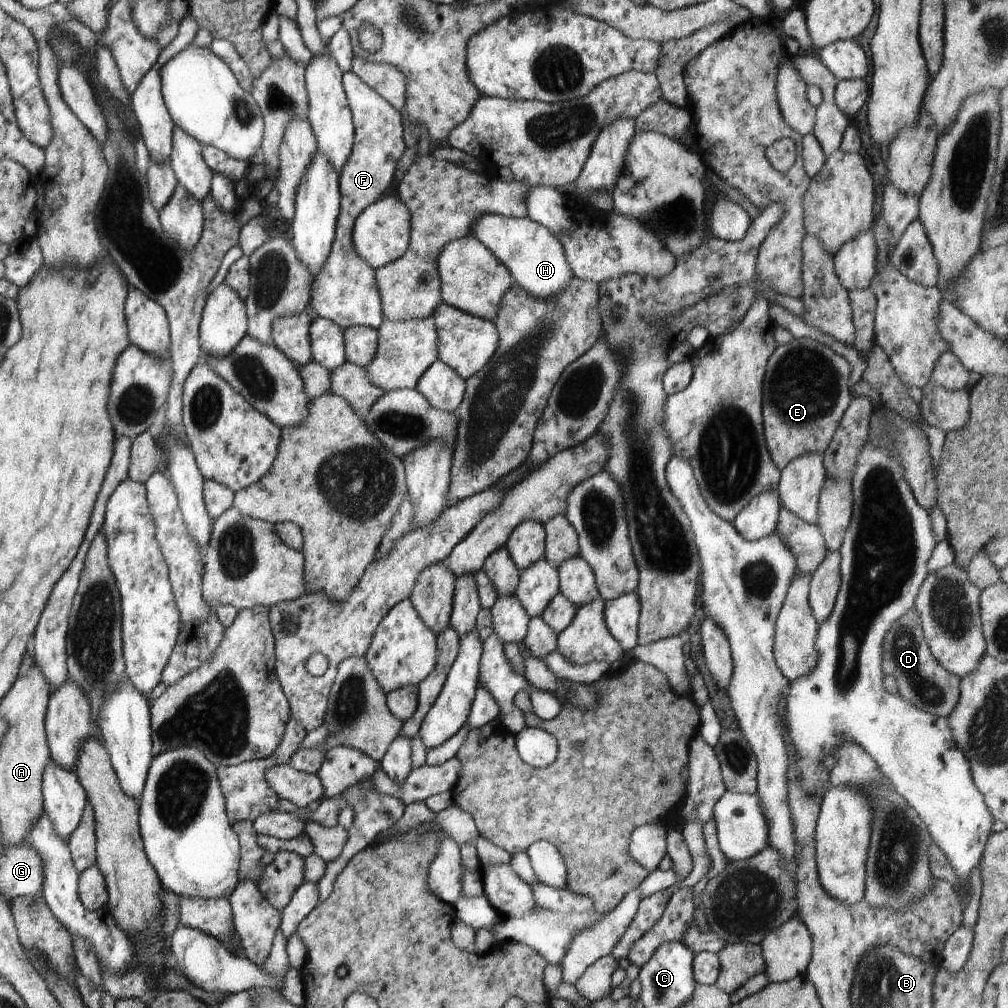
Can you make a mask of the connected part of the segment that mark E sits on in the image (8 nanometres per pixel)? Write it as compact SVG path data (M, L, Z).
M797 338L786 345L778 345L767 362L764 382L762 382L762 415L764 420L764 439L770 458L782 471L794 458L825 452L834 432L848 410L852 396L848 386L852 368L846 358L838 355L830 346L825 346L810 338Z

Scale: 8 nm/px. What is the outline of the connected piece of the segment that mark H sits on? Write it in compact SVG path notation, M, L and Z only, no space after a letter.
M482 214L472 222L472 234L506 266L514 283L530 296L544 300L560 294L568 288L574 274L568 266L566 254L558 238L550 233L548 228L533 222L528 218L506 218L498 214Z

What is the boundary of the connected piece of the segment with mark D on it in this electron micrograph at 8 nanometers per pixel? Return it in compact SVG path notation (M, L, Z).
M914 608L898 618L886 632L882 640L881 670L884 677L890 676L896 682L897 695L922 712L942 718L948 718L954 712L960 698L959 678L945 670L932 656Z

